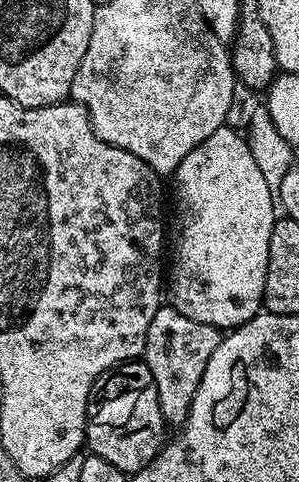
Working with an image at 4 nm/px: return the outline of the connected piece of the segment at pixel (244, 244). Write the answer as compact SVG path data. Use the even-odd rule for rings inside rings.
M225 126L214 130L206 142L194 146L194 150L182 158L174 173L175 180L176 249L170 252L167 299L169 296L172 299L169 300L171 307L186 314L186 318L194 318L194 322L209 324L221 330L239 328L247 320L253 320L264 303L270 234L278 219L278 208L266 184L265 175L258 170L247 139L237 129Z

